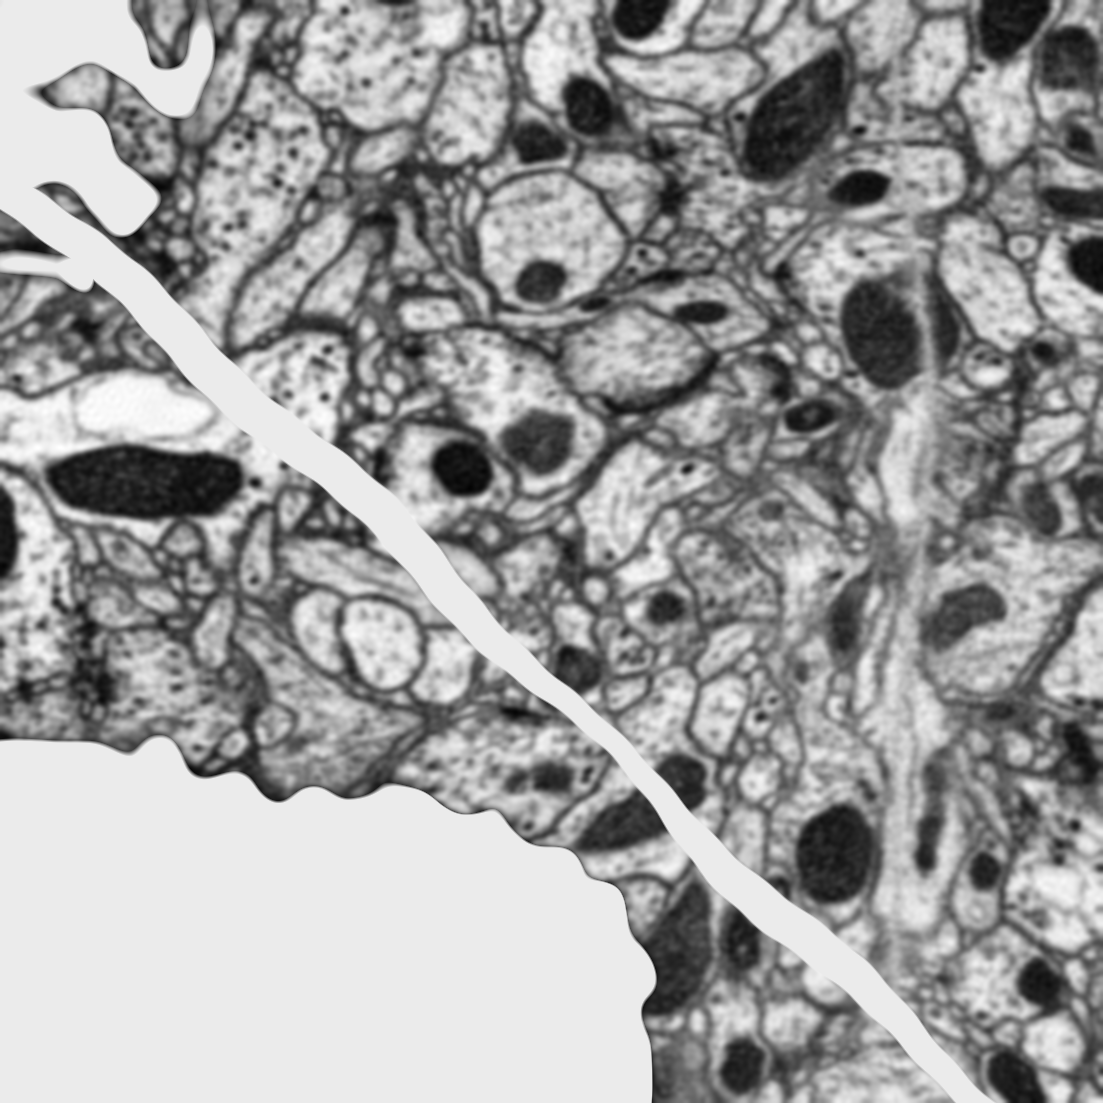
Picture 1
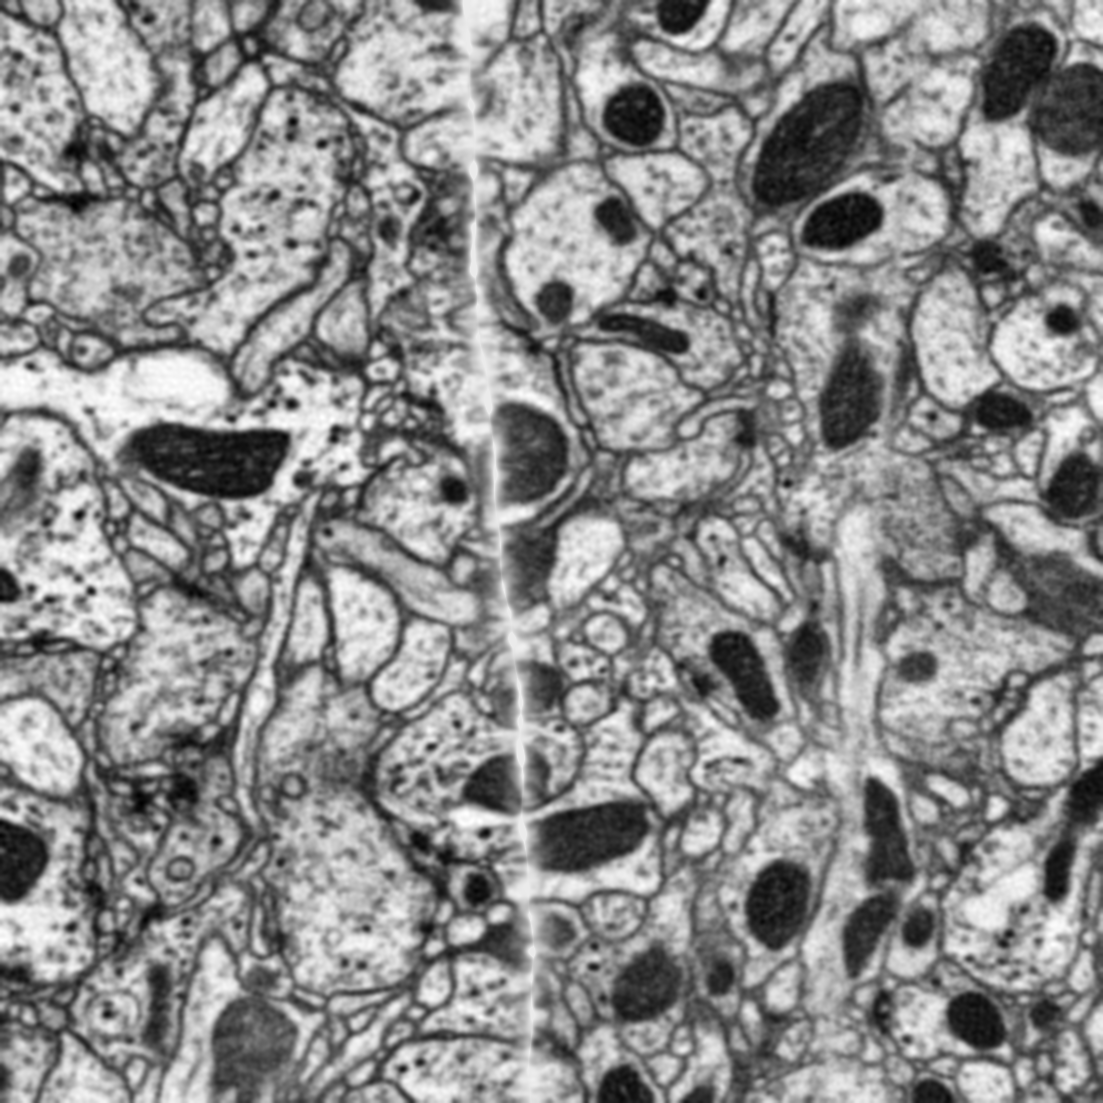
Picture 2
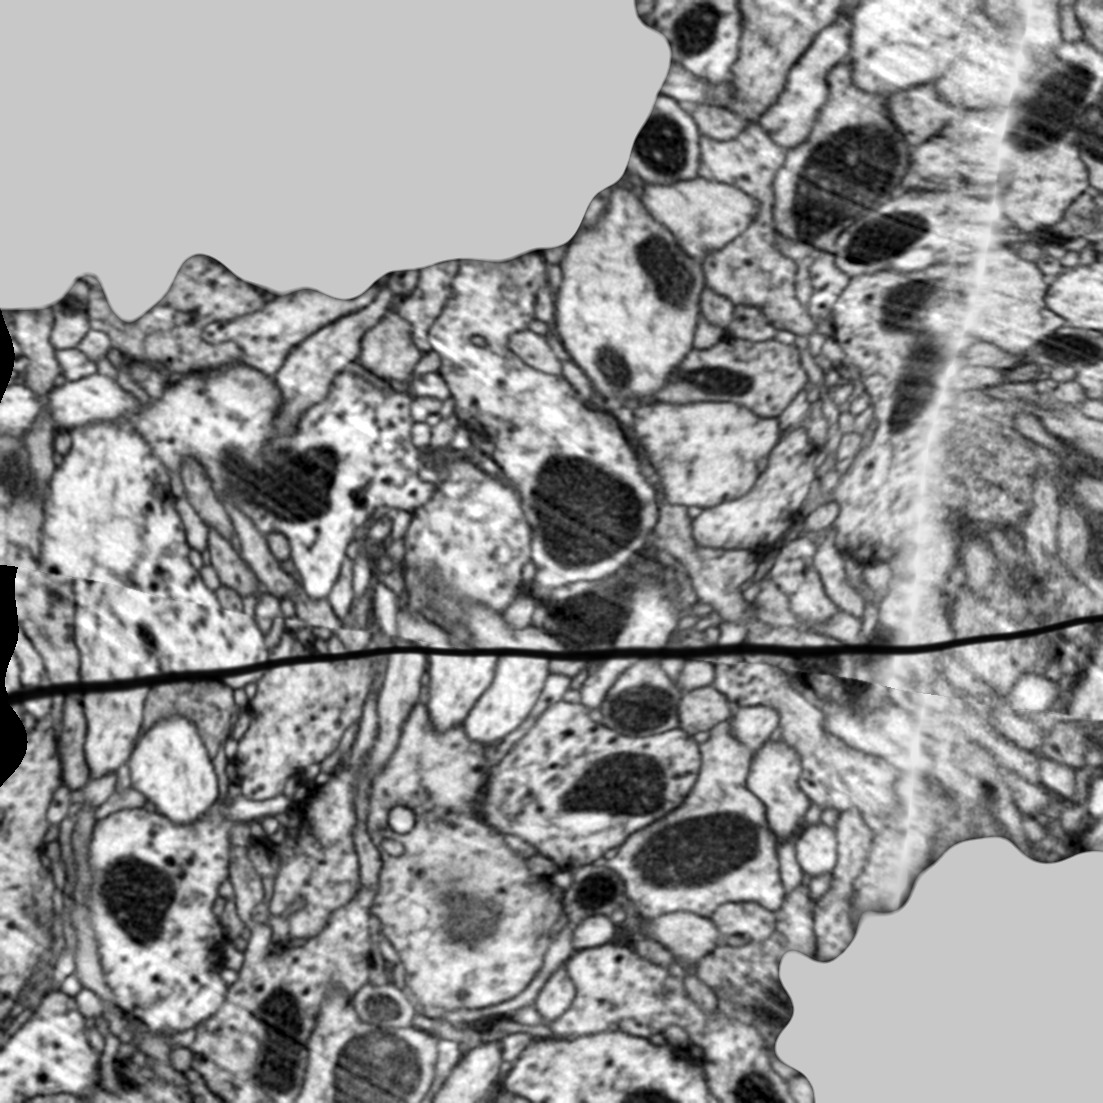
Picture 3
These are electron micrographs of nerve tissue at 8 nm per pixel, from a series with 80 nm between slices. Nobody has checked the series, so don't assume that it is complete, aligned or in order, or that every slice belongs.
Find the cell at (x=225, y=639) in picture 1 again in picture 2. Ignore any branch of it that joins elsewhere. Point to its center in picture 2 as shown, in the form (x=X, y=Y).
(x=174, y=416)

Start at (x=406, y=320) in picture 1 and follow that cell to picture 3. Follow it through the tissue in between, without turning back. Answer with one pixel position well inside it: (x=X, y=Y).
(x=532, y=349)

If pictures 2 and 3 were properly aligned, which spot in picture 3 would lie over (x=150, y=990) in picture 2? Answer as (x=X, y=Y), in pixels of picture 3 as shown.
(x=271, y=1025)

